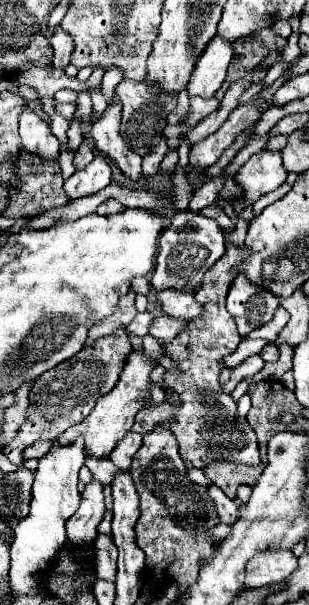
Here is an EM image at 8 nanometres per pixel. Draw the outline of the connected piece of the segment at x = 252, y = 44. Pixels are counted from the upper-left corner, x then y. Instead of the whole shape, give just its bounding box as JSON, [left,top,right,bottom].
[216,27,288,101]

